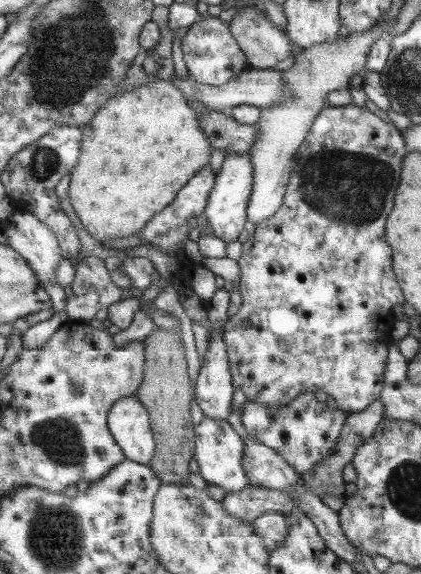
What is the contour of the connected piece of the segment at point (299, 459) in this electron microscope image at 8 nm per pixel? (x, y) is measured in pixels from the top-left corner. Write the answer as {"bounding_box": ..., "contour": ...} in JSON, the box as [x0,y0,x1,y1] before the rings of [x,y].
{"bounding_box":[241,393,351,472],"contour":[[[302,393],[290,404],[269,406],[256,401],[246,401],[243,407],[241,421],[247,433],[256,437],[262,444],[276,449],[296,472],[312,472],[322,459],[329,459],[337,446],[342,432],[346,428],[351,414],[337,407],[330,409],[318,401],[314,393]]]}

